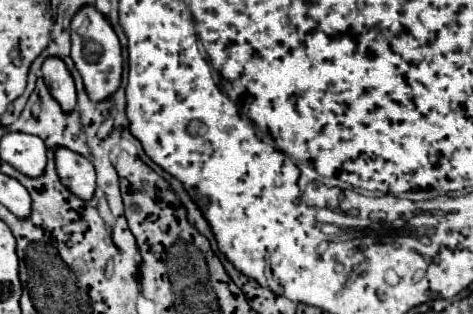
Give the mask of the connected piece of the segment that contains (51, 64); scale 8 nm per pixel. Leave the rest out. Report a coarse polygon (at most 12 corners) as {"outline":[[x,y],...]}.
{"outline":[[47,58],[41,72],[61,110],[73,112],[73,78],[65,62]]}

